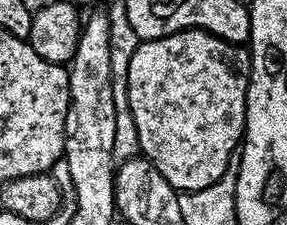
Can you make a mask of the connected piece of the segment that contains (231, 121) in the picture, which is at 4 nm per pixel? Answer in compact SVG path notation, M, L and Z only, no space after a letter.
M195 29L160 33L152 38L156 39L137 42L128 70L130 113L138 129L139 150L177 192L206 189L226 173L244 137L248 74L252 72L249 48Z

